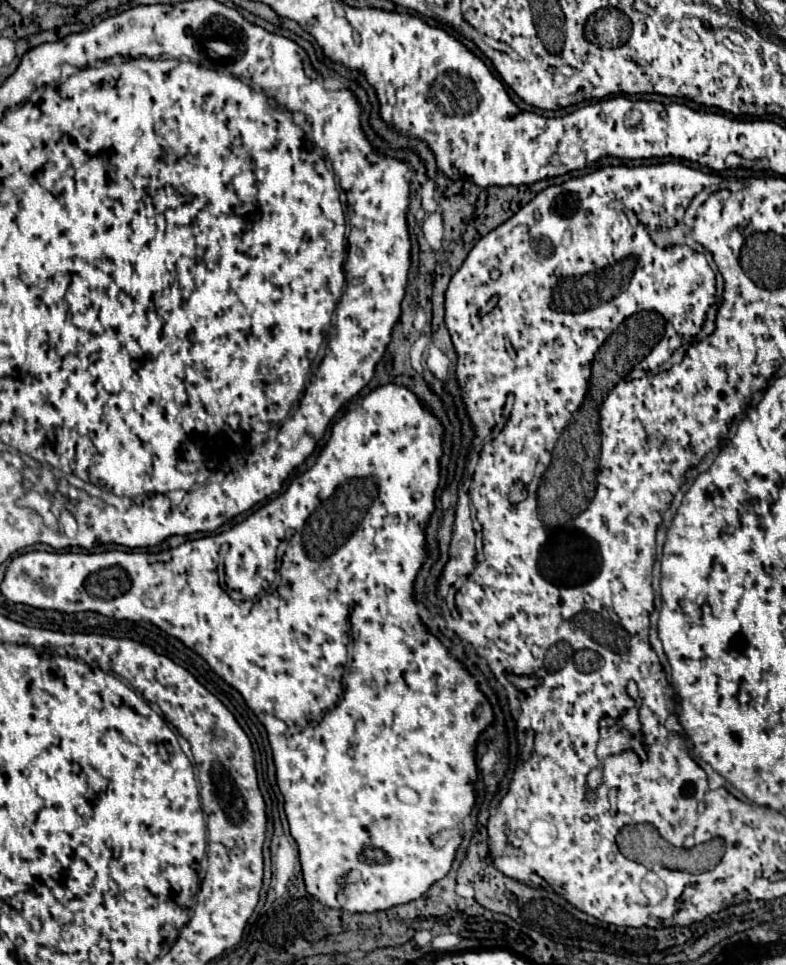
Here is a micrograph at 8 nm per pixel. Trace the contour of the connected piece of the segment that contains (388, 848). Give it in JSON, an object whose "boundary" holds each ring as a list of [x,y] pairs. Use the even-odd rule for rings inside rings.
{"boundary":[[[383,384],[371,390],[359,408],[353,408],[341,416],[341,420],[333,426],[331,438],[327,446],[321,450],[313,468],[295,478],[283,494],[261,506],[243,522],[233,528],[217,534],[205,536],[199,540],[185,542],[173,550],[169,550],[171,558],[155,560],[147,552],[43,552],[33,550],[13,558],[5,570],[5,578],[1,582],[1,594],[19,604],[29,604],[33,608],[43,610],[59,610],[59,612],[99,612],[103,616],[115,620],[133,620],[133,622],[153,622],[167,634],[179,638],[185,646],[195,650],[199,656],[207,660],[207,664],[235,690],[241,692],[247,706],[255,712],[259,722],[265,726],[269,734],[269,742],[273,748],[273,760],[277,768],[277,784],[285,796],[285,812],[291,828],[291,836],[299,846],[299,860],[303,870],[305,888],[311,896],[315,896],[321,904],[329,908],[343,908],[349,912],[375,912],[387,910],[391,906],[399,906],[423,896],[435,882],[447,876],[455,854],[463,842],[461,822],[471,814],[475,806],[475,782],[477,782],[477,760],[475,746],[481,732],[493,724],[495,714],[491,702],[481,692],[479,682],[469,674],[469,670],[443,646],[439,638],[435,638],[425,622],[419,618],[417,602],[415,602],[415,578],[421,566],[427,560],[427,542],[425,528],[435,510],[435,490],[439,486],[439,460],[443,456],[443,424],[441,420],[419,400],[419,396],[397,384]],[[221,544],[229,544],[229,552],[225,558],[225,584],[231,590],[241,592],[245,598],[233,600],[219,586],[219,548]],[[261,576],[267,576],[265,584],[259,582]],[[353,642],[353,660],[349,666],[349,674],[345,674],[347,666],[347,644]],[[401,788],[411,788],[415,792],[415,800],[403,802],[399,792]]]}

